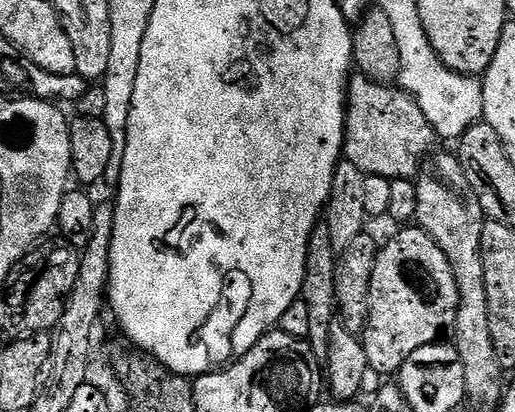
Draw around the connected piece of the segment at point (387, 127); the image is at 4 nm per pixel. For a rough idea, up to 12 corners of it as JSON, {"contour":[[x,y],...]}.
{"contour":[[355,75],[343,157],[414,178],[437,138],[415,98]]}

